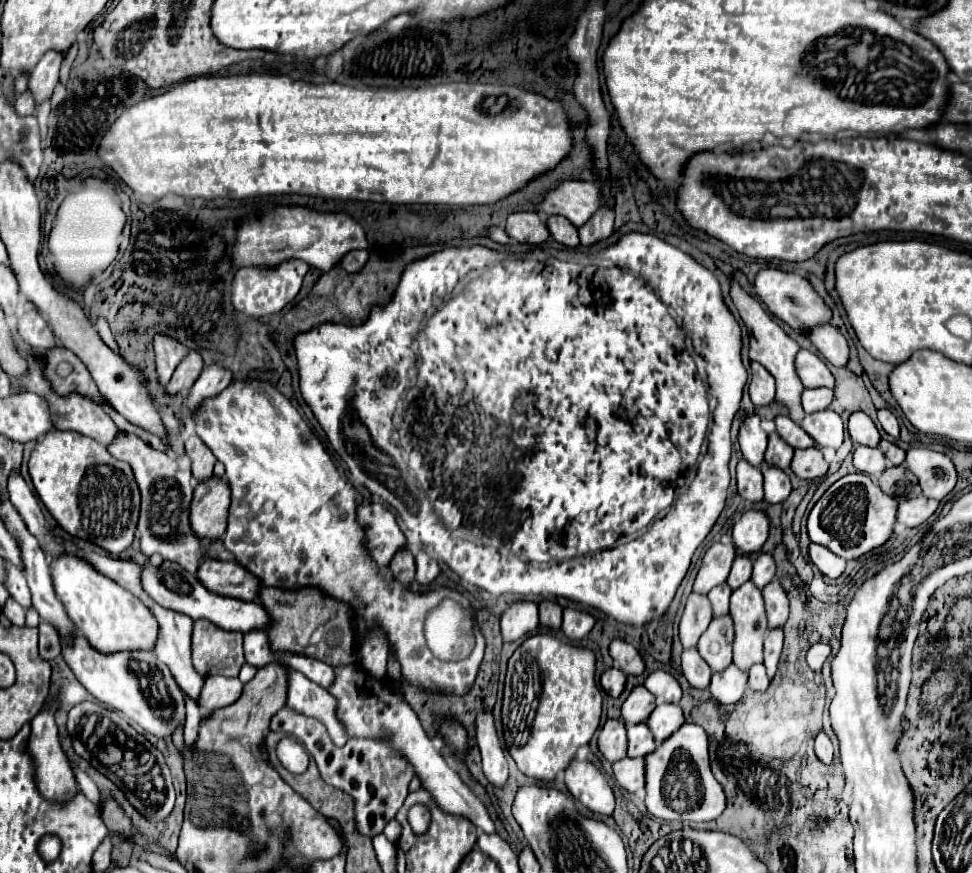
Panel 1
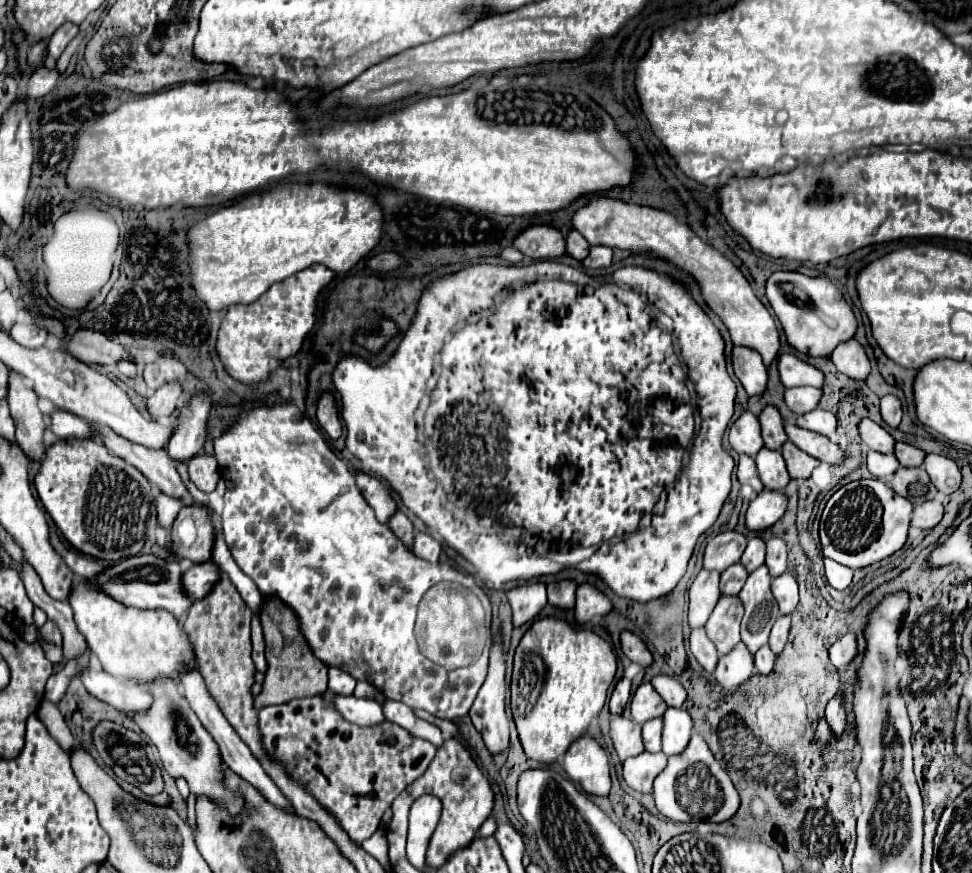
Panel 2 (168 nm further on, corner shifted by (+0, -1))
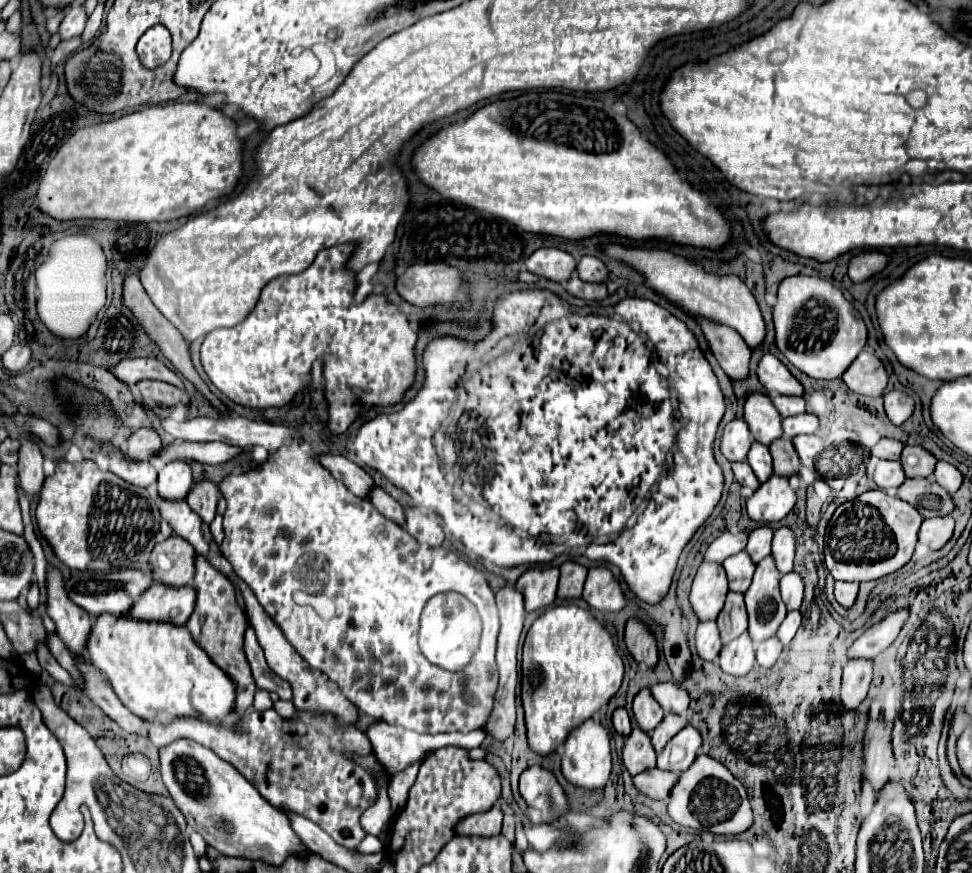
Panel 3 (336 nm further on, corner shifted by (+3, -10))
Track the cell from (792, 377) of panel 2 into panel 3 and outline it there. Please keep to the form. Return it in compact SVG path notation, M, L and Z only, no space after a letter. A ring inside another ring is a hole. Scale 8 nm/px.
M766 354L758 364L758 378L770 394L802 396L804 386L790 374L790 370L772 354Z

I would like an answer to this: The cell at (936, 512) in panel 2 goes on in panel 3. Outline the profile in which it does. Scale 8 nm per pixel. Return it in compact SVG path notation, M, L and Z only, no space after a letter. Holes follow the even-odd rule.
M940 516L940 518L926 518L922 522L918 540L926 544L930 550L942 548L954 532L954 518L952 516Z

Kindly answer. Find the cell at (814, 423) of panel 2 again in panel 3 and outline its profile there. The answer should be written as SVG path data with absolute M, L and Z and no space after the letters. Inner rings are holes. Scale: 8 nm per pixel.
M808 412L790 416L790 418L782 420L782 428L784 428L786 438L794 438L800 434L814 434L818 430L818 416L808 414Z

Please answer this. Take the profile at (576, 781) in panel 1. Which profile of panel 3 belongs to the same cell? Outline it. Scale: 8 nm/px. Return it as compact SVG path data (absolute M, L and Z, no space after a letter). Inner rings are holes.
M586 720L582 726L578 726L566 740L564 752L562 752L562 774L564 778L580 786L584 790L600 790L606 786L608 776L612 770L612 756L610 756L610 736L604 726L594 724L592 720Z

